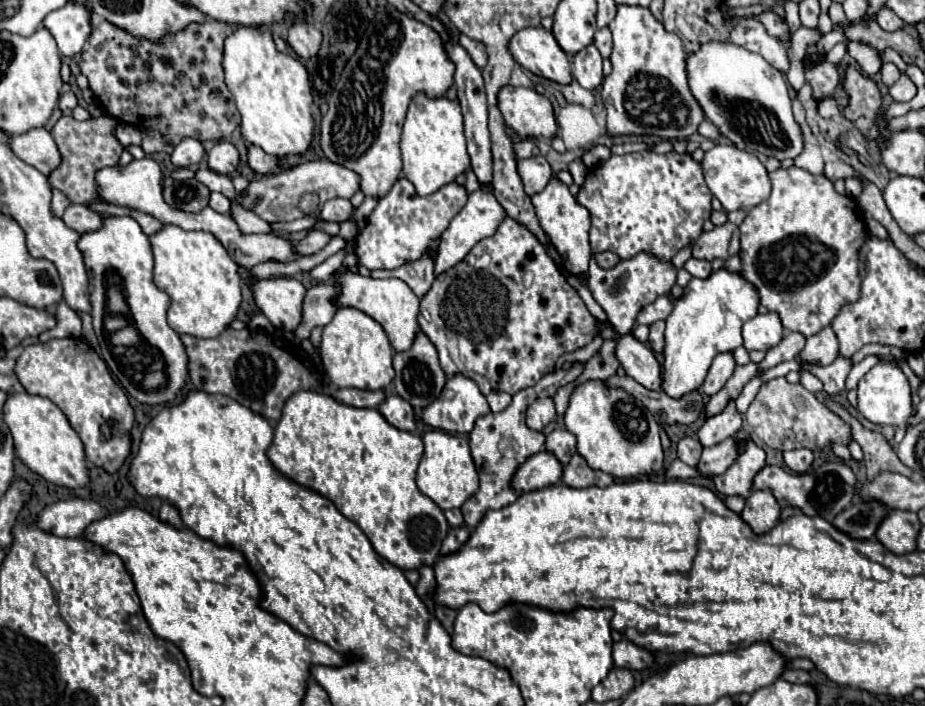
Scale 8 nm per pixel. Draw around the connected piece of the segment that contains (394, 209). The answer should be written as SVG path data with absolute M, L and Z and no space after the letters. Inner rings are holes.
M399 179L391 191L379 199L373 213L367 217L363 231L355 239L355 255L361 265L371 269L397 269L405 263L413 263L423 255L435 255L443 231L449 221L467 203L465 185L449 183L437 193L421 197L407 179Z

